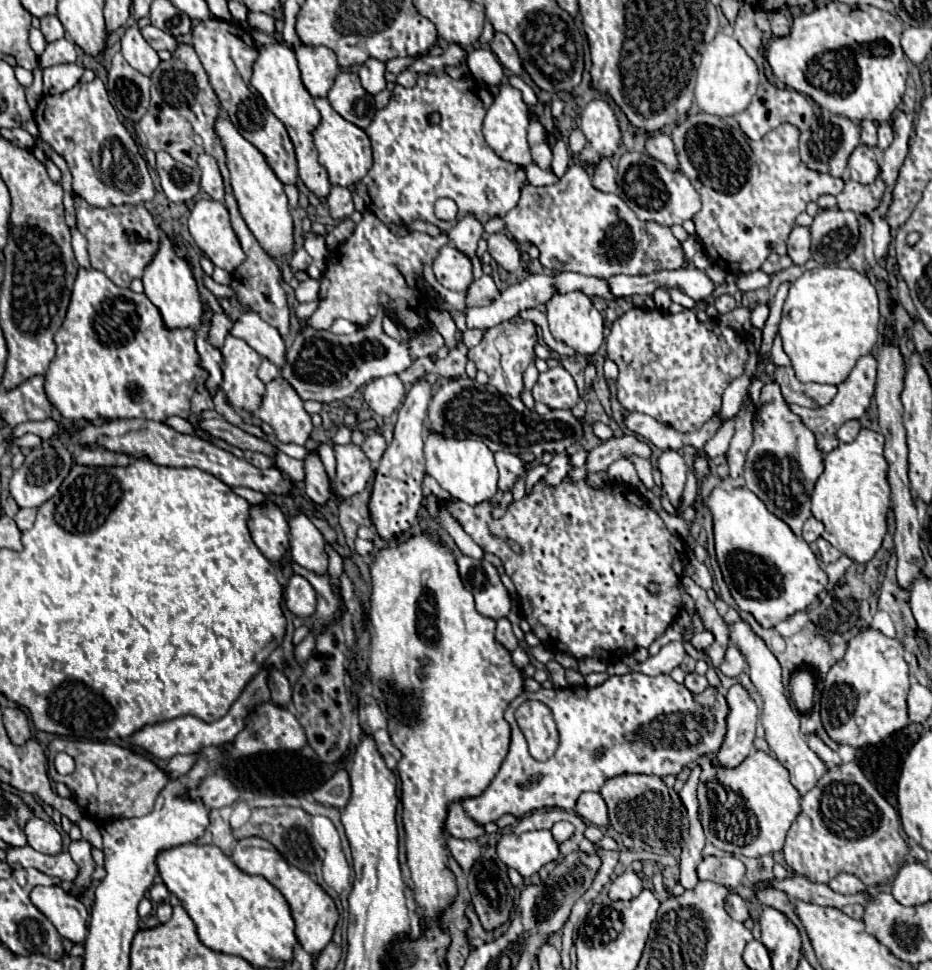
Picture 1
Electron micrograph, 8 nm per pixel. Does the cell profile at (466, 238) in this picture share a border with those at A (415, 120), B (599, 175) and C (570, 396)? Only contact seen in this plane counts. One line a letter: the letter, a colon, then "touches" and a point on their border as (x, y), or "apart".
A: touches (473, 217)
B: apart
C: apart

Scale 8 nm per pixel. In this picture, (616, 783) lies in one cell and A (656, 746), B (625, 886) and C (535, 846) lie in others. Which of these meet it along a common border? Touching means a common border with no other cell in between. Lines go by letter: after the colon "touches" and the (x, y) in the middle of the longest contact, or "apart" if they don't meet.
A: touches (628, 773)
B: apart
C: apart

